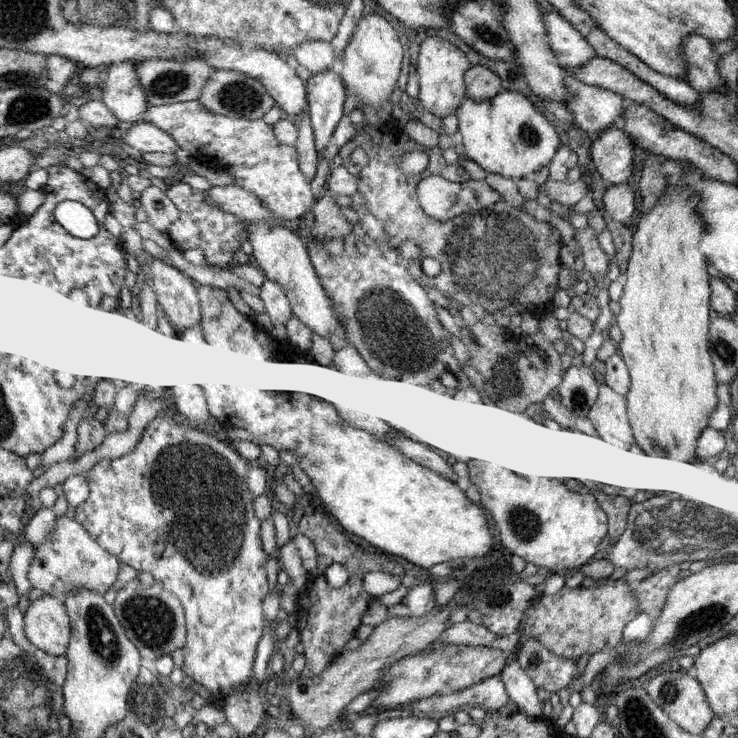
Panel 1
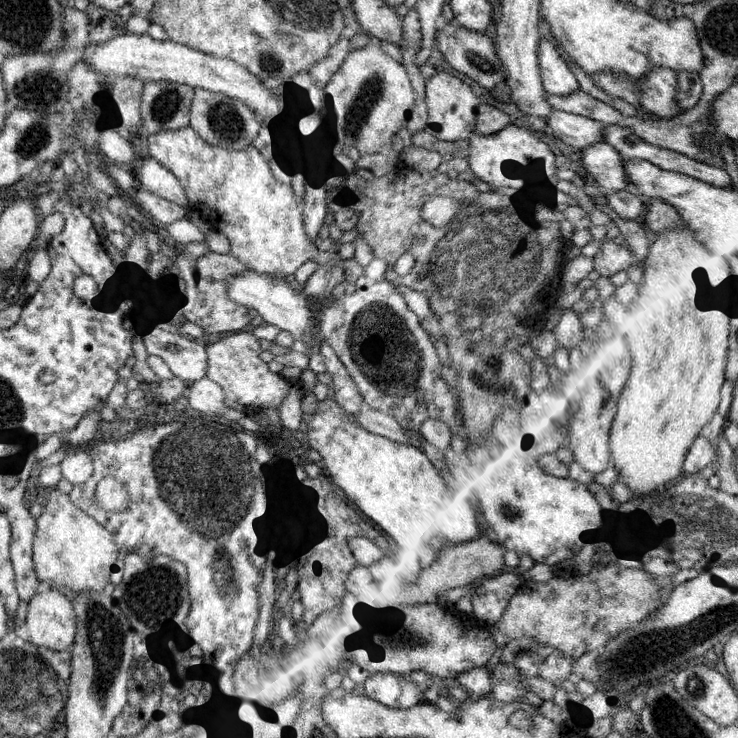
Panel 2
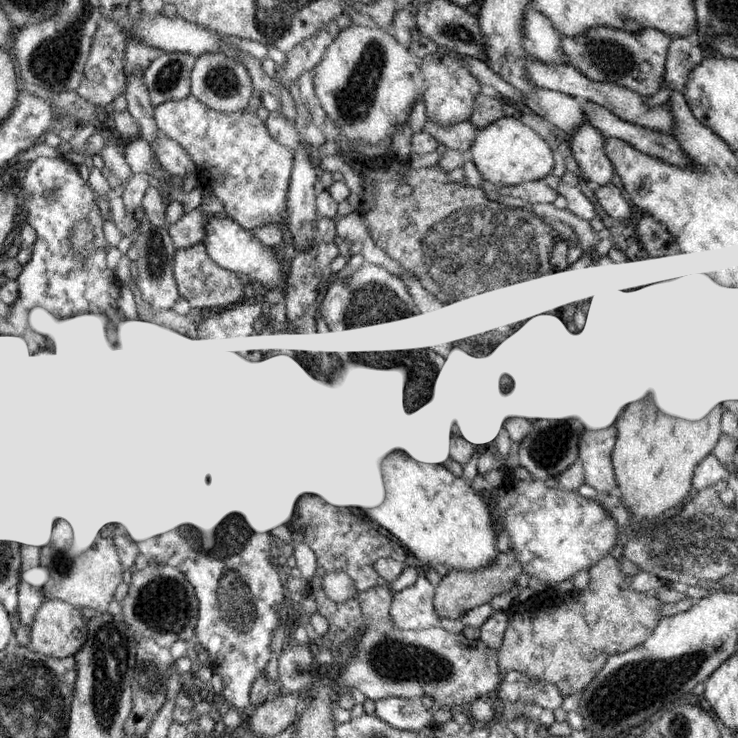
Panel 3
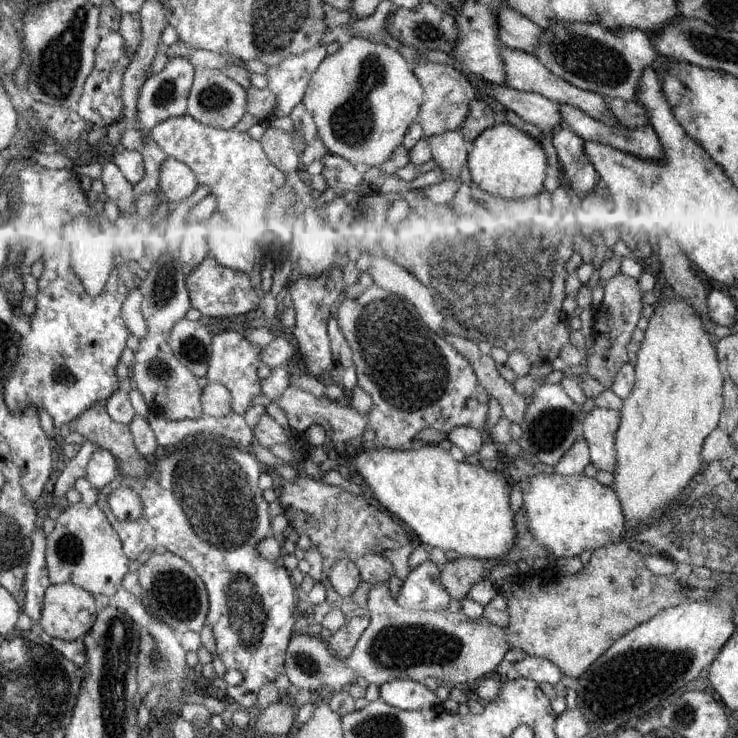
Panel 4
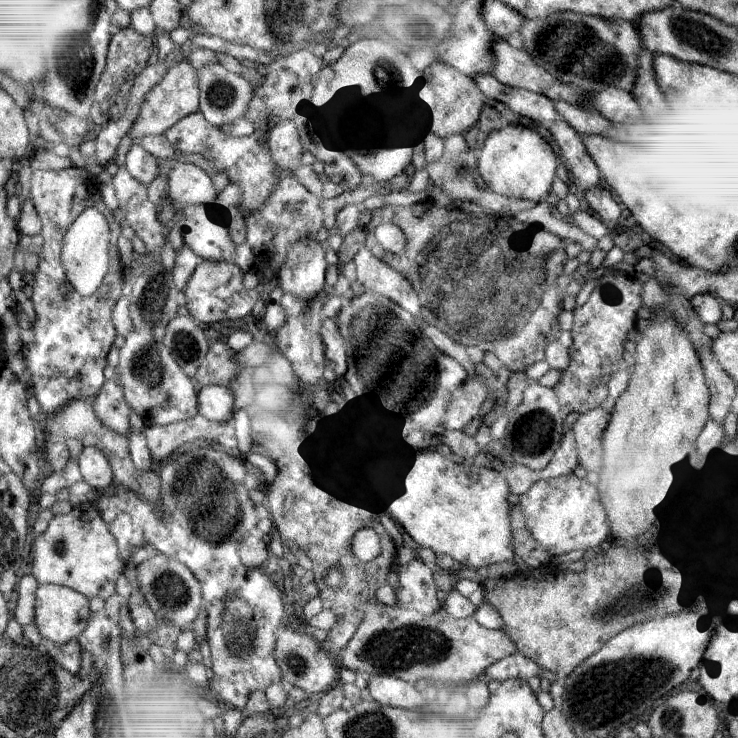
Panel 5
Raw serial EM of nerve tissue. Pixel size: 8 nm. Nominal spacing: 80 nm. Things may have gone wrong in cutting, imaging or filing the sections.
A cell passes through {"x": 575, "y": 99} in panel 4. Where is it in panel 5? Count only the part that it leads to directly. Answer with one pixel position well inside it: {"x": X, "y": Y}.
{"x": 514, "y": 68}

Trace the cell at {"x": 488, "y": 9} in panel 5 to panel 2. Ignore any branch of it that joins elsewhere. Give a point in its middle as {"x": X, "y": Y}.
{"x": 558, "y": 79}

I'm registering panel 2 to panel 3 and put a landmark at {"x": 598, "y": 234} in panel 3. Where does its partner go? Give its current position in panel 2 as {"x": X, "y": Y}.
{"x": 606, "y": 229}

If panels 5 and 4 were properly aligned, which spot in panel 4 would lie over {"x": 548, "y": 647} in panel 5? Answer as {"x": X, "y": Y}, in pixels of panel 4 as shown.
{"x": 557, "y": 647}

